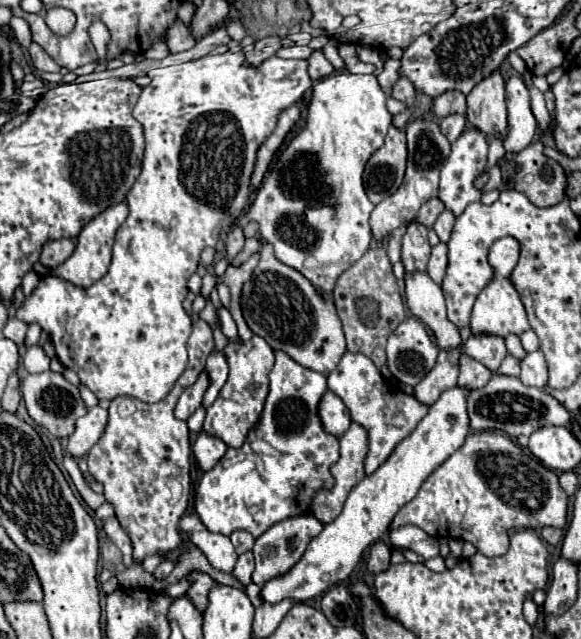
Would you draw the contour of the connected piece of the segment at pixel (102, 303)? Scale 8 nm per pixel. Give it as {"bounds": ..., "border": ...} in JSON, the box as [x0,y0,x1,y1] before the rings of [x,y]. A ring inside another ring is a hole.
{"bounds":[17,51,311,403],"border":[[[237,51],[237,53],[221,53],[221,55],[207,55],[189,63],[181,63],[181,65],[171,65],[171,67],[159,67],[159,69],[151,69],[147,73],[151,77],[151,83],[141,91],[141,97],[133,109],[133,117],[143,125],[143,133],[145,133],[145,153],[143,153],[143,161],[141,161],[141,173],[135,179],[131,191],[127,193],[127,207],[129,207],[129,215],[125,219],[125,223],[117,229],[115,235],[115,243],[113,243],[113,259],[111,259],[111,267],[107,271],[105,277],[101,277],[99,281],[95,281],[91,287],[73,287],[69,281],[59,279],[55,275],[43,275],[39,279],[39,285],[25,295],[23,305],[17,309],[17,319],[25,321],[25,323],[37,323],[45,333],[49,333],[49,339],[55,347],[55,355],[57,359],[69,367],[71,371],[75,371],[81,379],[81,383],[85,387],[89,387],[97,399],[115,399],[115,397],[135,397],[143,403],[157,403],[161,401],[171,387],[175,385],[175,381],[181,377],[181,373],[187,367],[187,339],[191,333],[191,319],[183,309],[183,299],[187,295],[187,281],[189,277],[197,271],[199,265],[199,255],[205,247],[215,247],[225,225],[229,227],[231,223],[237,221],[237,217],[241,215],[243,207],[247,207],[251,191],[251,173],[255,167],[255,157],[257,157],[257,149],[263,145],[263,141],[273,133],[275,125],[277,125],[277,117],[281,111],[285,111],[287,107],[291,107],[297,99],[301,99],[301,95],[311,87],[311,79],[307,75],[307,61],[303,59],[279,59],[279,57],[271,57],[265,59],[259,67],[251,67],[245,63],[245,53]]]}

